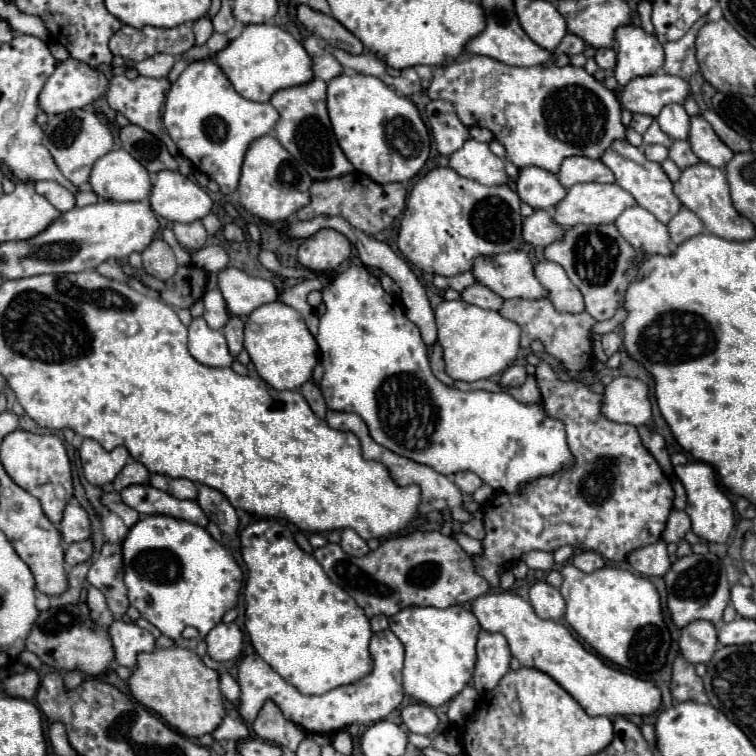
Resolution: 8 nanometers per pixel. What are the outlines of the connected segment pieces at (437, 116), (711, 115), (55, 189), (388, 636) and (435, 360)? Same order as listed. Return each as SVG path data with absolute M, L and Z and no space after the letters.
M430 101L426 105L426 121L432 129L436 149L442 155L452 155L468 139L468 129L460 123L448 101Z
M708 109L708 111L704 111L702 113L702 117L712 125L712 129L714 129L714 133L734 151L734 153L740 153L740 151L748 151L750 149L750 141L746 139L746 137L742 137L742 135L738 135L734 129L730 129L712 109Z
M38 181L38 183L36 183L36 191L38 191L42 197L46 197L46 199L48 199L58 211L62 211L62 213L76 207L74 195L72 195L68 189L64 189L62 185L54 183L54 181Z
M390 631L374 633L370 641L370 657L372 657L372 671L356 683L336 687L324 695L302 695L294 685L286 683L260 655L248 655L238 665L238 685L240 685L240 701L238 713L240 717L250 723L256 719L260 707L266 699L272 699L278 705L284 705L284 717L296 725L300 725L306 733L326 733L332 735L342 727L352 723L368 725L382 721L394 709L400 707L404 699L402 691L402 663L404 663L404 647L400 639Z
M436 343L434 345L434 351L432 351L432 355L430 355L430 365L432 365L432 373L436 375L436 379L438 381L442 381L444 385L448 385L448 387L454 387L454 379L452 377L448 377L446 375L446 371L444 371L444 361L442 361L442 347Z

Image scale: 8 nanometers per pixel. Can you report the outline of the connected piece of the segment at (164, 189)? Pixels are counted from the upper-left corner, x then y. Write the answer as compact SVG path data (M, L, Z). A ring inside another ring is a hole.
M160 171L152 183L150 207L156 215L172 223L190 223L210 213L212 199L200 185L178 171Z

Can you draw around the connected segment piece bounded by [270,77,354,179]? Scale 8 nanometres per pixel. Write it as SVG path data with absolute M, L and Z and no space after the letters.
M318 77L304 85L294 85L280 89L272 95L270 103L280 113L280 119L274 127L276 139L290 151L290 155L306 169L312 179L332 179L354 171L352 163L344 157L342 149L336 143L332 125L326 111L326 83Z

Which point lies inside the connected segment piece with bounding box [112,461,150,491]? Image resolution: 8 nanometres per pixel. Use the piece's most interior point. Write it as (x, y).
(133, 474)

